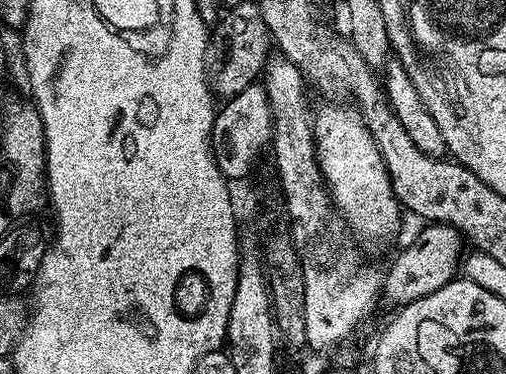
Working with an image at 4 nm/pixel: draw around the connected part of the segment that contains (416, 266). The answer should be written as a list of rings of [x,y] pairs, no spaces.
[[[433,223],[424,226],[424,231],[416,237],[415,243],[411,243],[391,265],[391,269],[383,278],[382,298],[395,303],[396,308],[401,308],[407,303],[417,301],[437,289],[441,289],[446,283],[456,278],[464,258],[465,240],[457,229],[447,227],[443,223]]]

